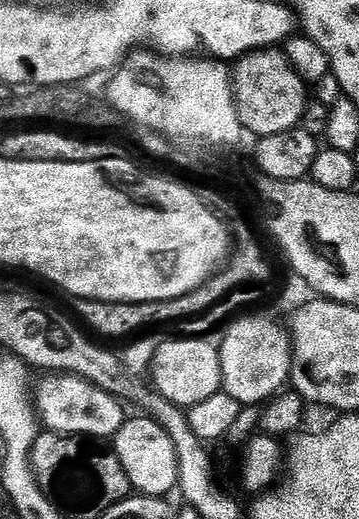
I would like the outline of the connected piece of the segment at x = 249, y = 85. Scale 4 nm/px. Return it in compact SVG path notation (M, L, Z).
M269 48L267 50L255 50L244 55L231 67L232 98L236 101L236 111L240 117L240 125L255 136L265 138L274 136L274 132L286 132L295 130L301 125L304 110L310 103L310 90L306 83L298 76L298 72L285 56L283 49Z

